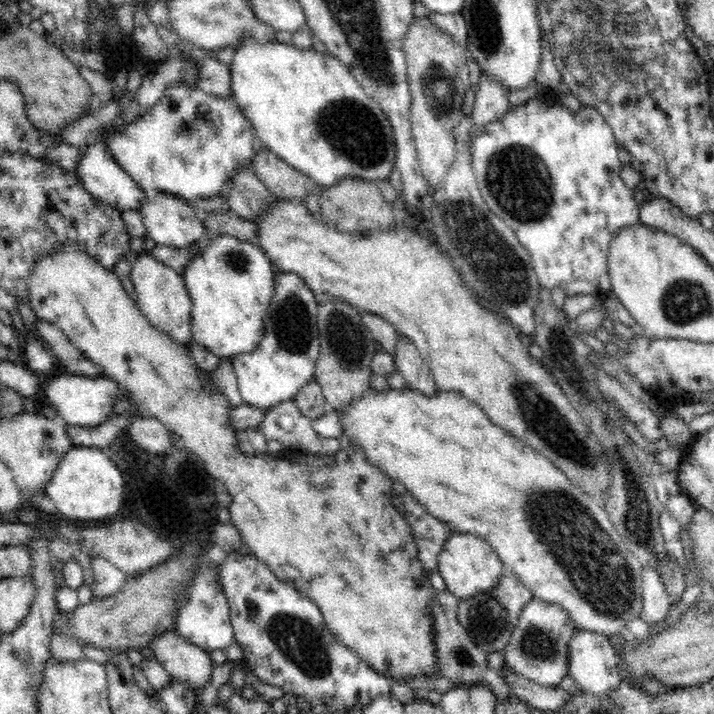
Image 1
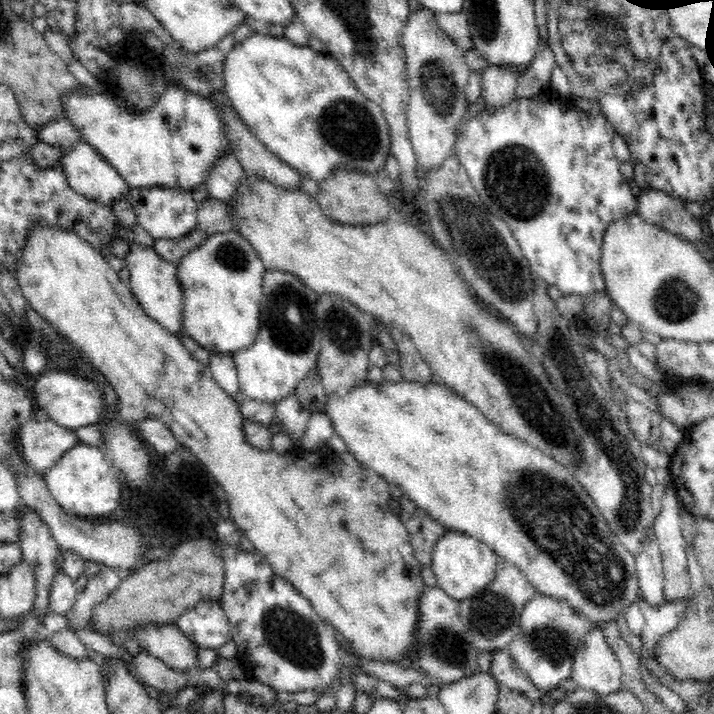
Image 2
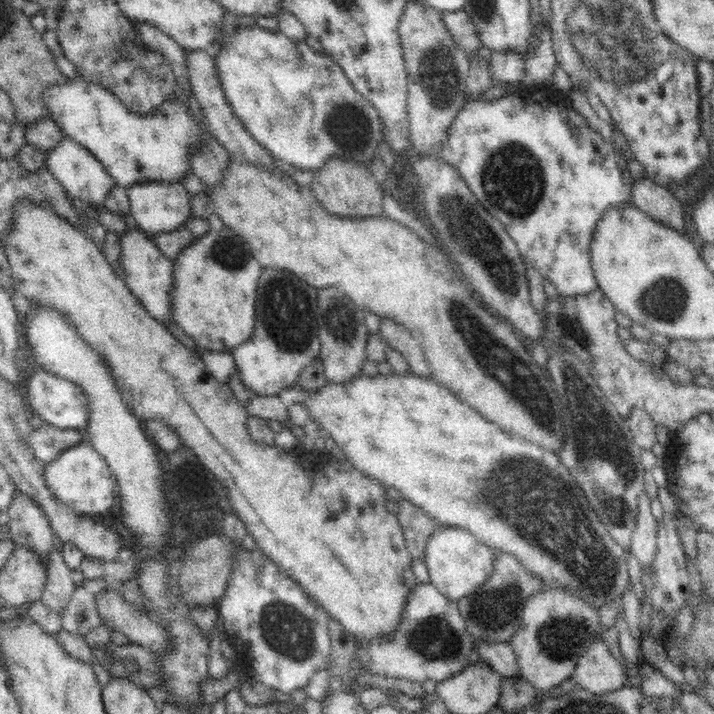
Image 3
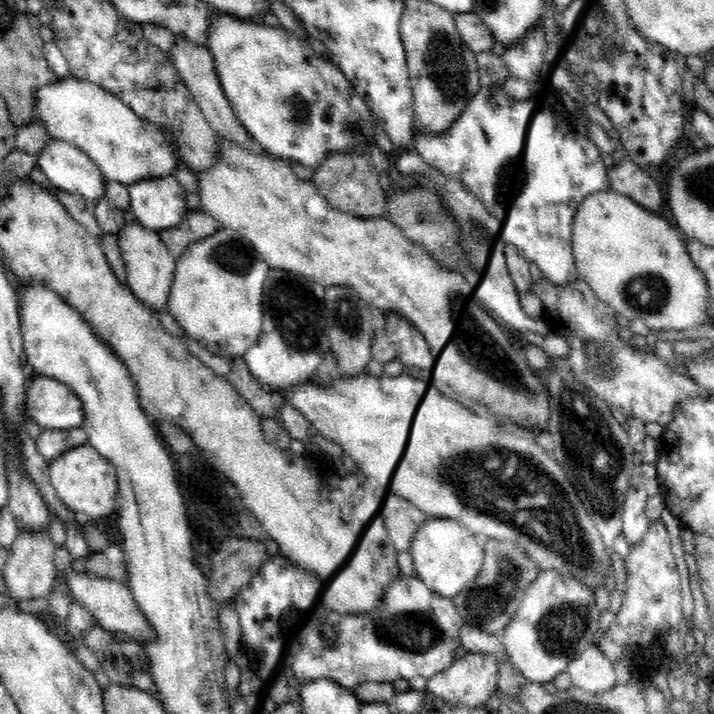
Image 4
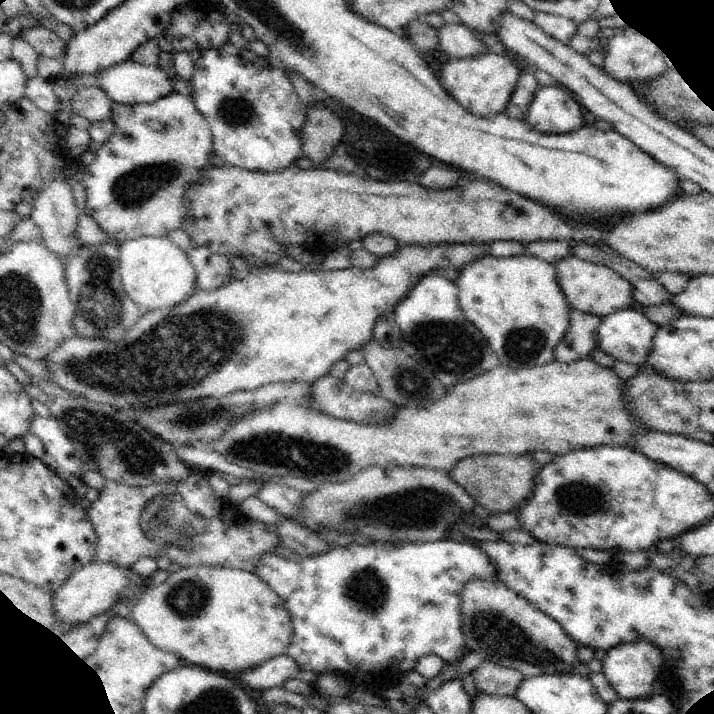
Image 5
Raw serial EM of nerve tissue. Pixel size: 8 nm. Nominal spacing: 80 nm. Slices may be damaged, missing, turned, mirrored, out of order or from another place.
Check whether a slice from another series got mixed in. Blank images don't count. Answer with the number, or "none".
none

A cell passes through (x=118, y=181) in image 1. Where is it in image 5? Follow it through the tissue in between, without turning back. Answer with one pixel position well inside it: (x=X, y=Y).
(x=708, y=295)

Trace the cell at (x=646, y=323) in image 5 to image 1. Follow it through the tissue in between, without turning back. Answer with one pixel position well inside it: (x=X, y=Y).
(x=170, y=220)

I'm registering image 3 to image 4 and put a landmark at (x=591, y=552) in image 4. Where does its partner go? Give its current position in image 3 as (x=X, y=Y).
(x=597, y=555)

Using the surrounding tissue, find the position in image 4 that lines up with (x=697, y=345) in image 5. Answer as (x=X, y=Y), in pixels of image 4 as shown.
(x=102, y=138)

